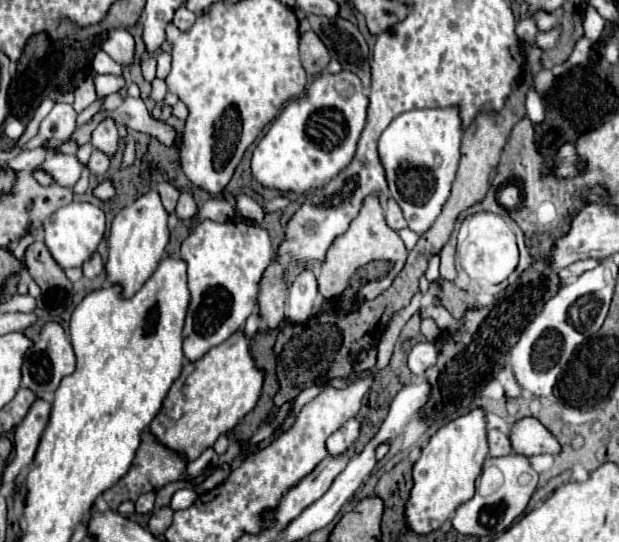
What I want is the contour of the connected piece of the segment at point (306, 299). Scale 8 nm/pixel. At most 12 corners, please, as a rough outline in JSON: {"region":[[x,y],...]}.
{"region":[[314,261],[292,278],[286,316],[296,324],[322,312]]}

